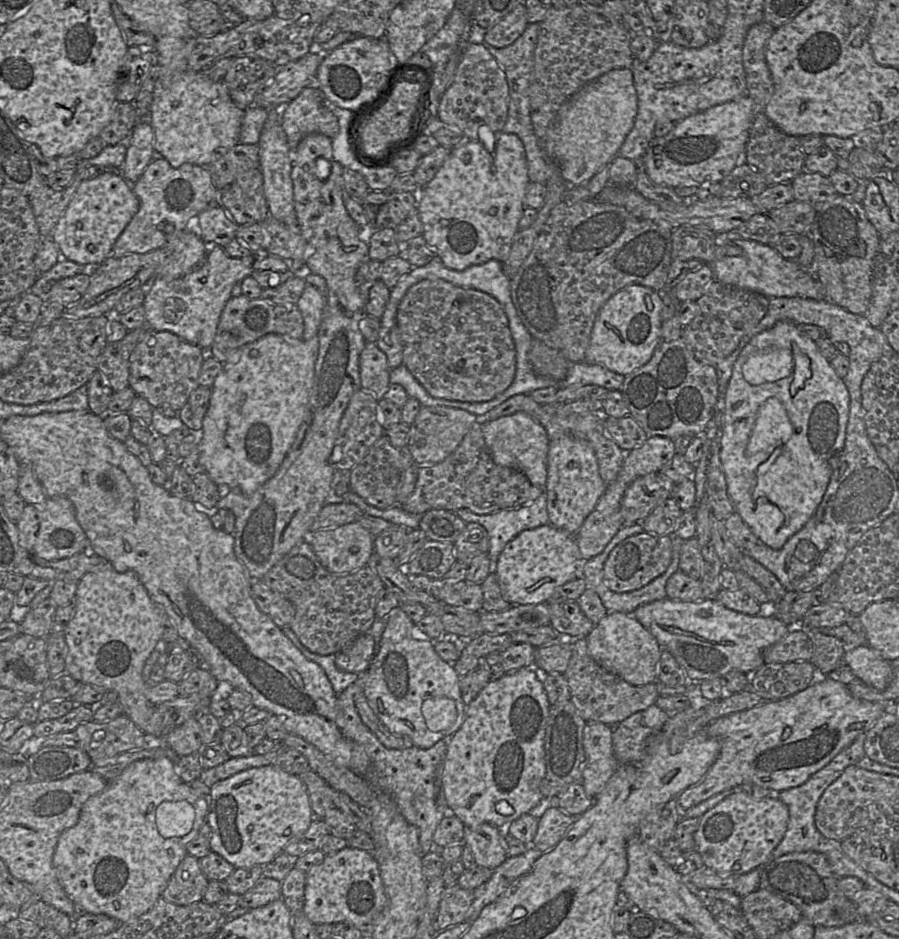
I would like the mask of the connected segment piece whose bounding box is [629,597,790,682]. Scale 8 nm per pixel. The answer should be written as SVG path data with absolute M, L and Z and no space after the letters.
M668 597L640 605L632 614L669 651L683 668L689 681L720 678L736 670L747 675L765 662L763 650L781 640L790 630L774 616L750 616L726 608L714 597L695 602Z

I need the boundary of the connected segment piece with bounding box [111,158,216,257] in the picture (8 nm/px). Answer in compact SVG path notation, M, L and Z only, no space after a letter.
M164 158L152 160L140 178L132 184L132 190L138 197L140 206L116 240L111 252L113 257L144 254L160 249L166 244L166 224L173 224L176 230L194 230L199 213L214 207L216 200L216 187L206 167L186 163L174 168Z

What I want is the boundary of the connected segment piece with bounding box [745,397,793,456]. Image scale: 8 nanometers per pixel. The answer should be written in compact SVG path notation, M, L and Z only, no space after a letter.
M775 397L768 398L759 408L755 425L746 446L750 456L770 445L783 445L793 433L793 426L783 404Z

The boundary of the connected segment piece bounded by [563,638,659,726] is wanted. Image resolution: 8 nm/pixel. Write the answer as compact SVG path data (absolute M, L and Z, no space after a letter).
M586 638L573 639L571 652L572 656L563 675L568 682L571 701L586 722L601 722L611 726L655 704L659 696L656 683L633 686L606 671L589 655Z

